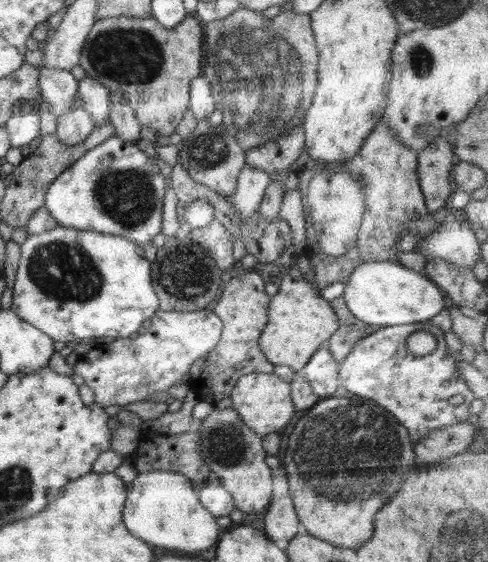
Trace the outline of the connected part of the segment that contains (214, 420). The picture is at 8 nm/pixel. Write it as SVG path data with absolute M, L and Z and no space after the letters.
M233 408L214 409L202 419L200 428L200 456L218 474L228 489L235 508L246 513L260 513L272 500L272 470L266 465L260 434L252 431Z

